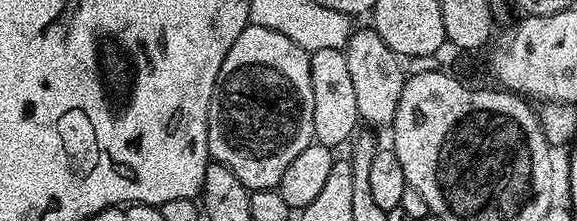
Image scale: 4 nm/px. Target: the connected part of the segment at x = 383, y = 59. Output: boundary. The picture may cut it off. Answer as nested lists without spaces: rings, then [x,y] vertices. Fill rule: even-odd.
[[[372,27],[356,28],[343,50],[347,57],[351,81],[354,83],[355,101],[358,102],[360,120],[373,125],[392,124],[407,78],[406,72],[403,73],[401,67],[402,60]]]

